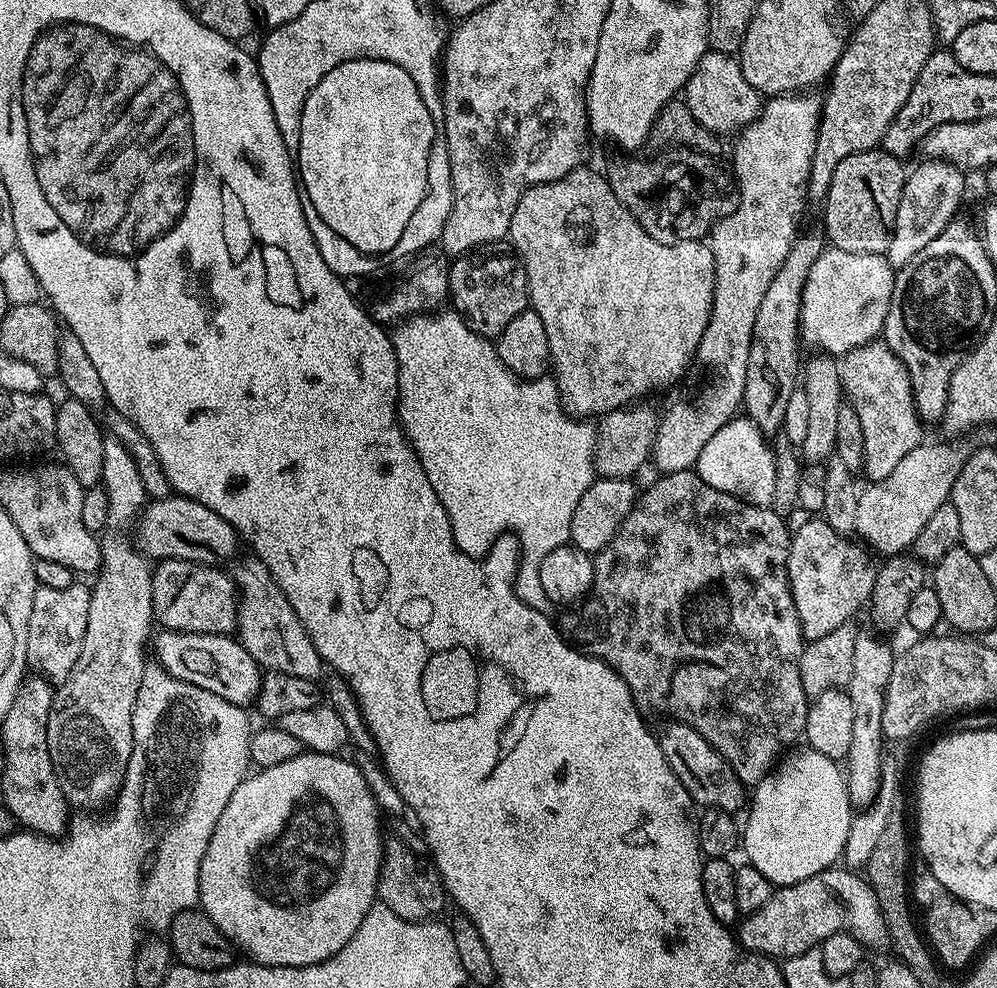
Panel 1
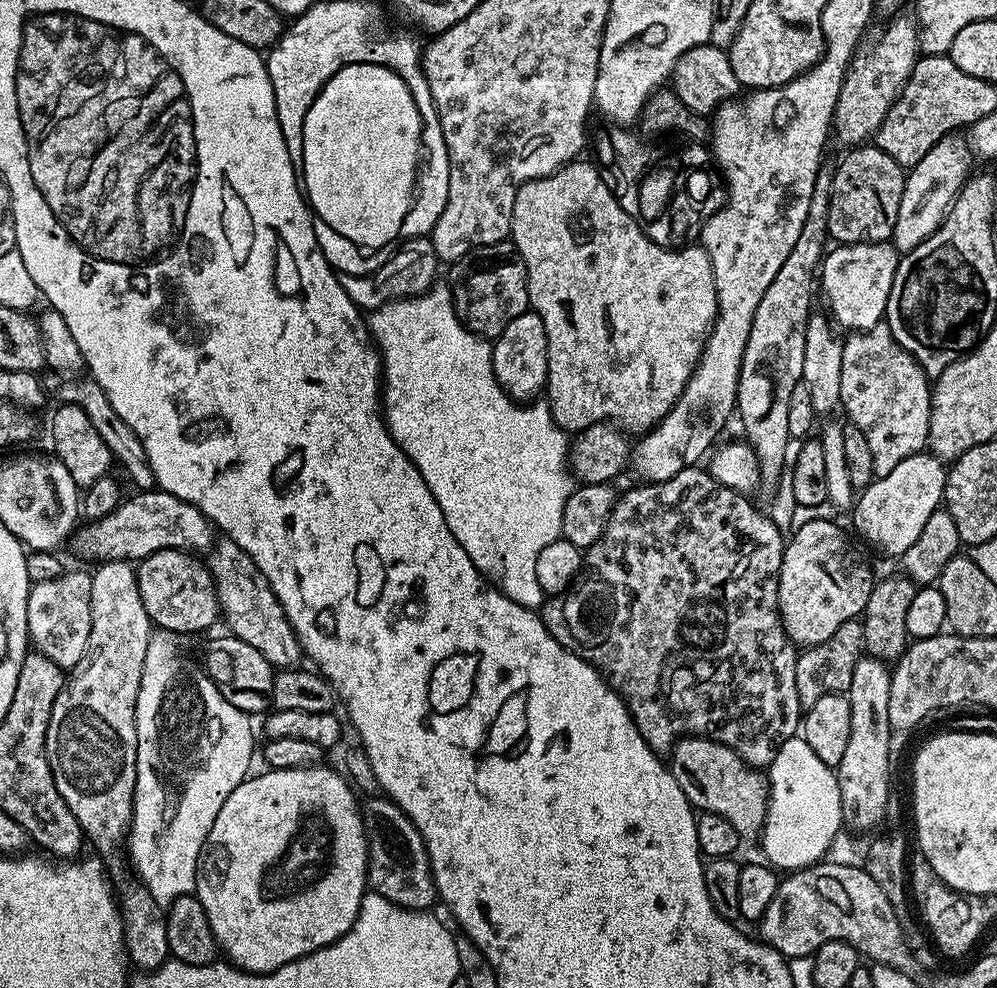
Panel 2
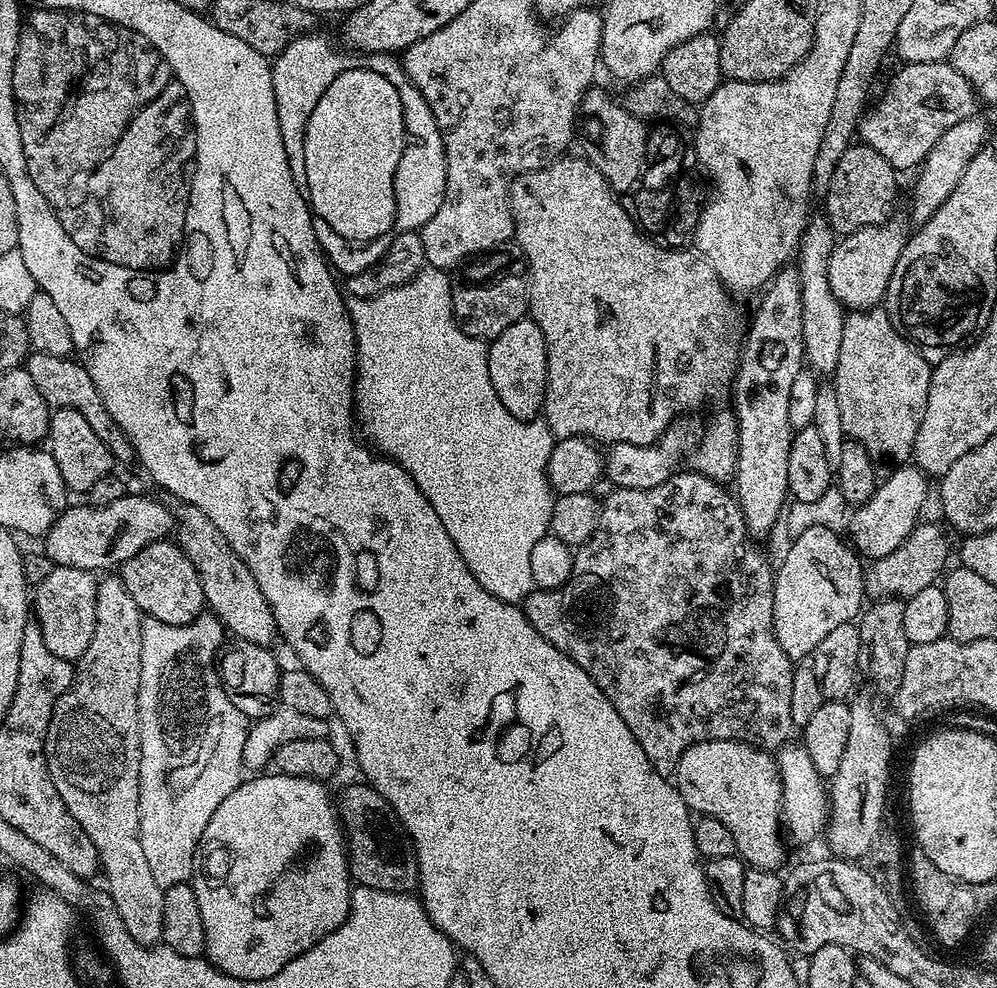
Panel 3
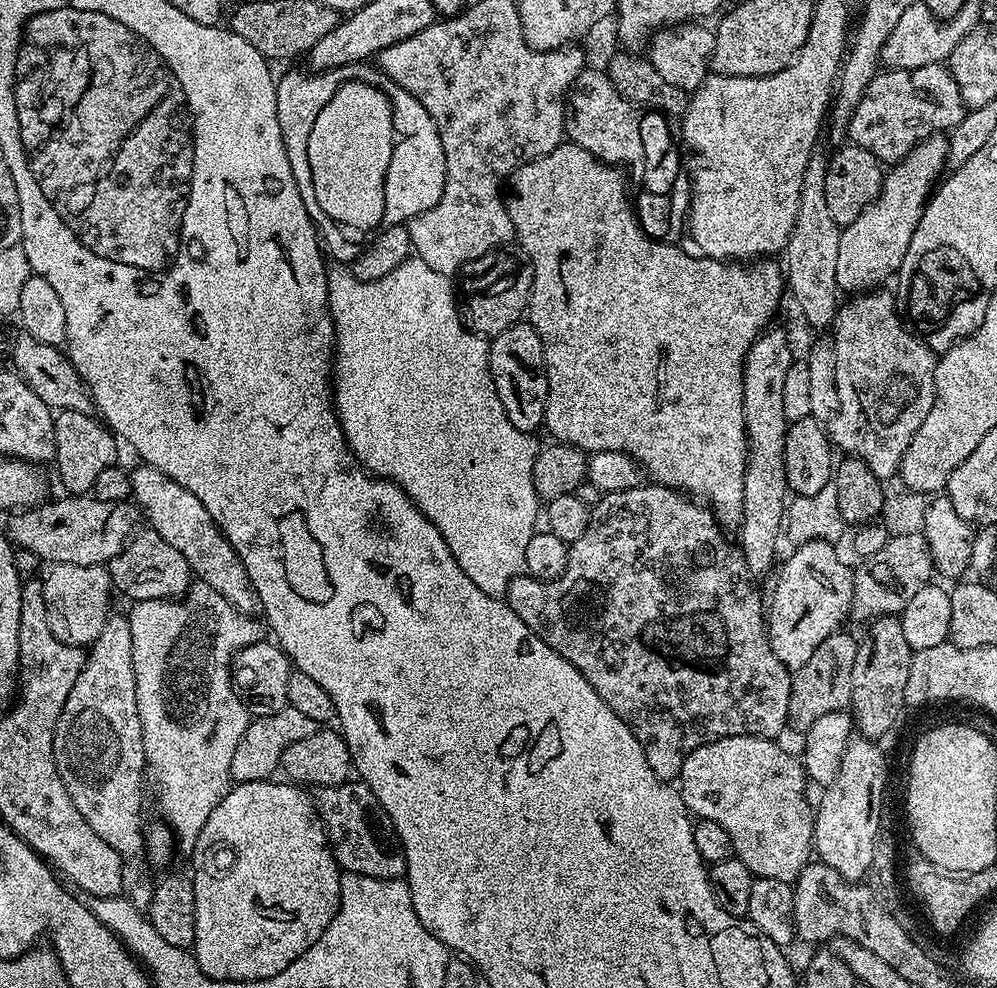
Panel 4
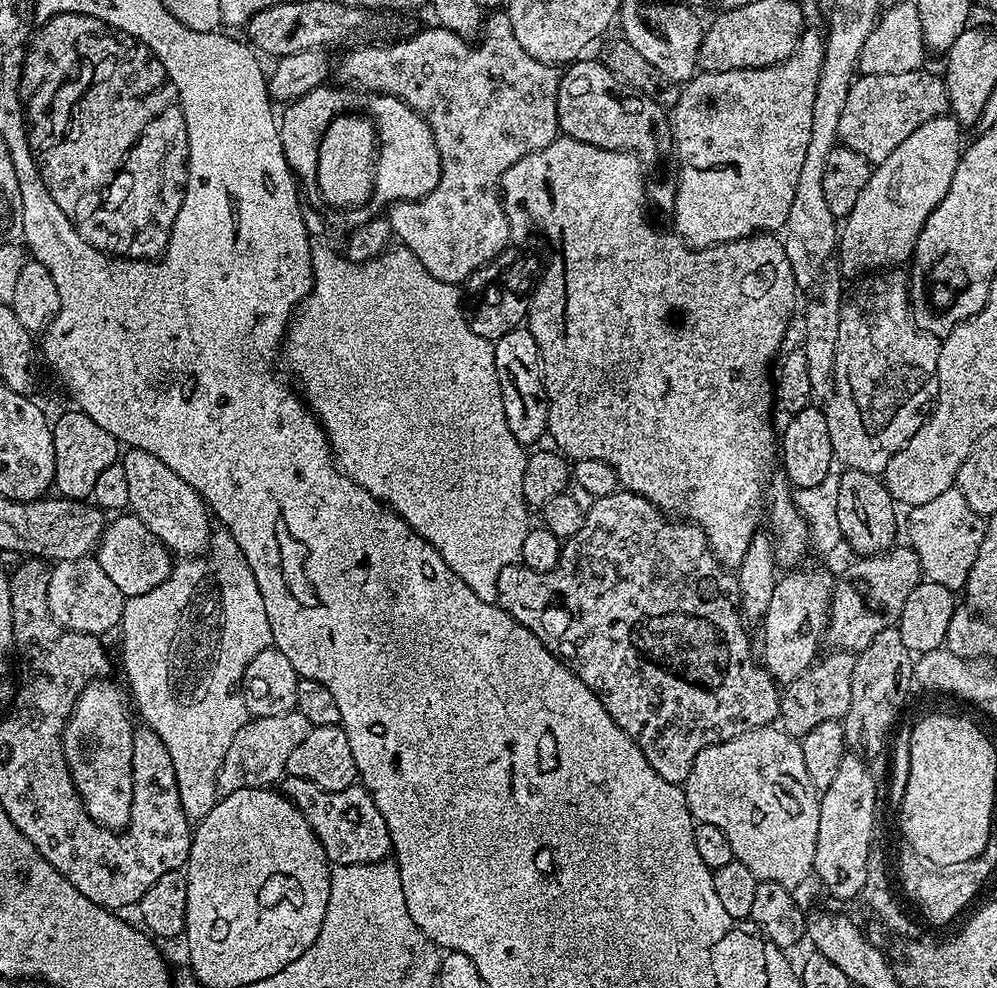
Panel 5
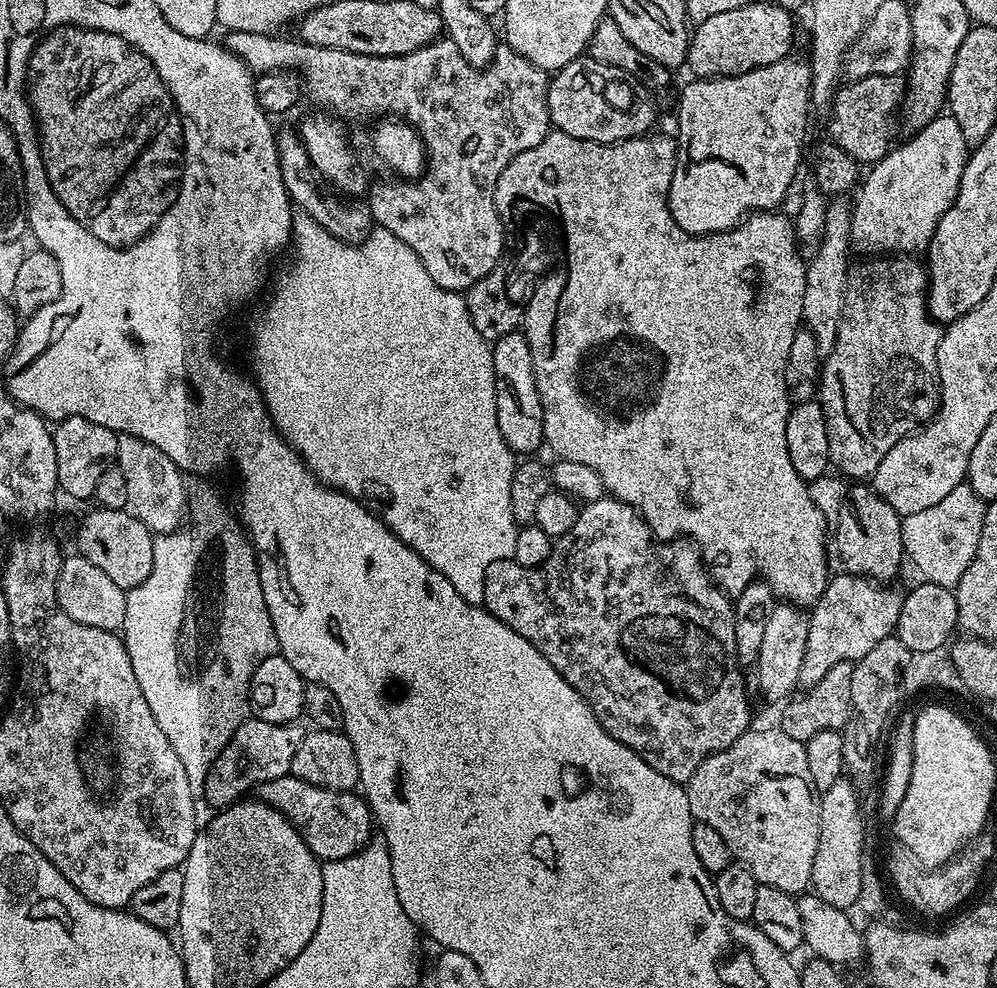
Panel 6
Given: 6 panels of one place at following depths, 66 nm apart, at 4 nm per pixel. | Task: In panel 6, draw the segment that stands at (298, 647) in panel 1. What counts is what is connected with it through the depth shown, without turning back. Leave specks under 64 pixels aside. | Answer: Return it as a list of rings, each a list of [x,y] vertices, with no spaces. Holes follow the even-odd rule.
[[[117,435],[116,455],[114,457],[115,467],[122,470],[122,478],[126,478],[126,502],[127,511],[145,524],[153,534],[163,534],[165,532],[174,532],[181,527],[182,521],[186,516],[186,488],[184,492],[184,482],[180,469],[158,450],[158,446],[150,446],[150,442],[142,442],[133,436]]]

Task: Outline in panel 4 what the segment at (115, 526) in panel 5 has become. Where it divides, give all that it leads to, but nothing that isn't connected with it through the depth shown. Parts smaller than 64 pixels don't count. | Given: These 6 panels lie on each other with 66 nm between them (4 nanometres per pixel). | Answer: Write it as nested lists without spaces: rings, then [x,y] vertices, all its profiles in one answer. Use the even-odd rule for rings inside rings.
[[[140,530],[122,551],[109,560],[107,565],[109,576],[112,578],[112,587],[117,593],[129,596],[129,601],[137,600],[167,600],[185,591],[193,583],[194,573],[188,567],[186,558],[166,542],[157,532]]]

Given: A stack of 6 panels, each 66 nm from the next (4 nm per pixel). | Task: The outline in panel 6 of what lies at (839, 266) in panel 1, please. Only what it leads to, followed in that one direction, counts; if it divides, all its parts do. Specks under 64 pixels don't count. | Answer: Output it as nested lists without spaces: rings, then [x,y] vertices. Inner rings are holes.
[[[937,118],[927,124],[924,128],[913,131],[912,136],[905,144],[897,143],[885,156],[880,159],[877,164],[871,165],[867,169],[866,175],[863,177],[862,183],[859,185],[858,191],[855,193],[856,204],[851,205],[852,209],[852,247],[857,253],[868,252],[864,254],[916,254],[916,251],[927,249],[928,243],[932,240],[934,230],[938,226],[938,222],[942,218],[942,214],[946,214],[946,210],[950,210],[950,206],[954,202],[954,198],[958,194],[958,186],[962,182],[962,170],[966,166],[970,155],[970,146],[966,142],[966,138],[962,134],[962,130],[956,127],[955,120],[951,118]]]

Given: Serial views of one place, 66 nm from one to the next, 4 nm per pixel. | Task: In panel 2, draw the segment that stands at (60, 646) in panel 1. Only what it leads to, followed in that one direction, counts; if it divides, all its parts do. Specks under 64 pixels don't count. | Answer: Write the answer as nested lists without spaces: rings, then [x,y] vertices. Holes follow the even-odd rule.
[[[64,570],[58,578],[32,584],[28,590],[26,622],[31,647],[65,670],[75,668],[82,654],[86,654],[86,642],[90,638],[91,581],[92,577],[87,571]]]

